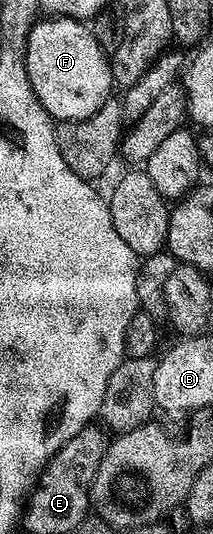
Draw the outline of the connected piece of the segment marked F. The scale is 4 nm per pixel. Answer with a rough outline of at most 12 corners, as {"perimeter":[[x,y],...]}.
{"perimeter":[[47,16],[27,37],[29,84],[52,119],[112,97],[95,31]]}

